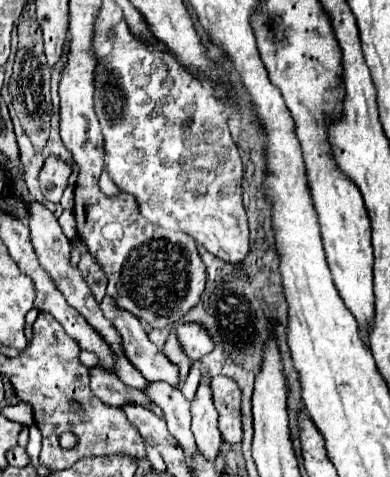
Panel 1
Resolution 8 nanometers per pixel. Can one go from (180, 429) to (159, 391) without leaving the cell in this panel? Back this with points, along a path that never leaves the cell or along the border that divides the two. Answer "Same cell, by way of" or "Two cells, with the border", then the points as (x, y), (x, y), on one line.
Same cell, by way of (178, 429)

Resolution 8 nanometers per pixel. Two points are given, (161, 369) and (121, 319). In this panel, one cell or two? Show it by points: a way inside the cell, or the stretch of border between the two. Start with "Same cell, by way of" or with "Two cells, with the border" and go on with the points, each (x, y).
Same cell, by way of (153, 371), (134, 330)

